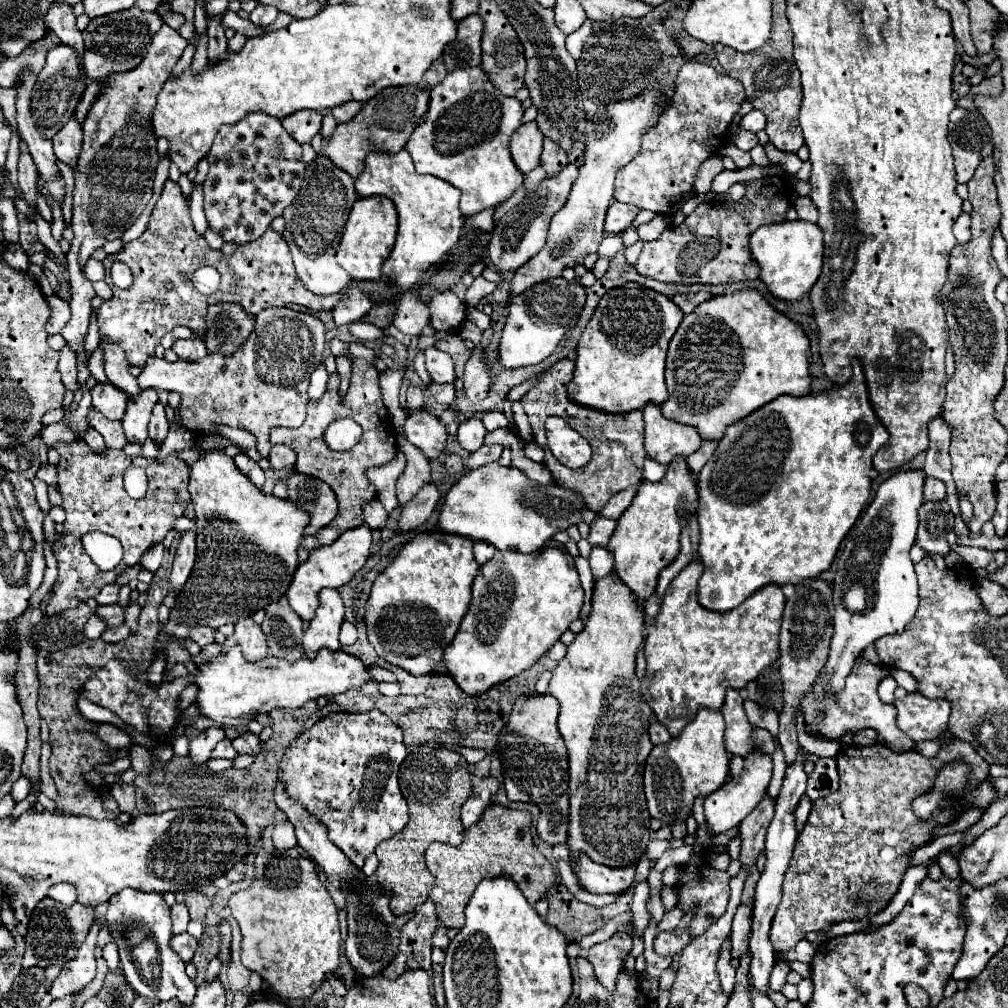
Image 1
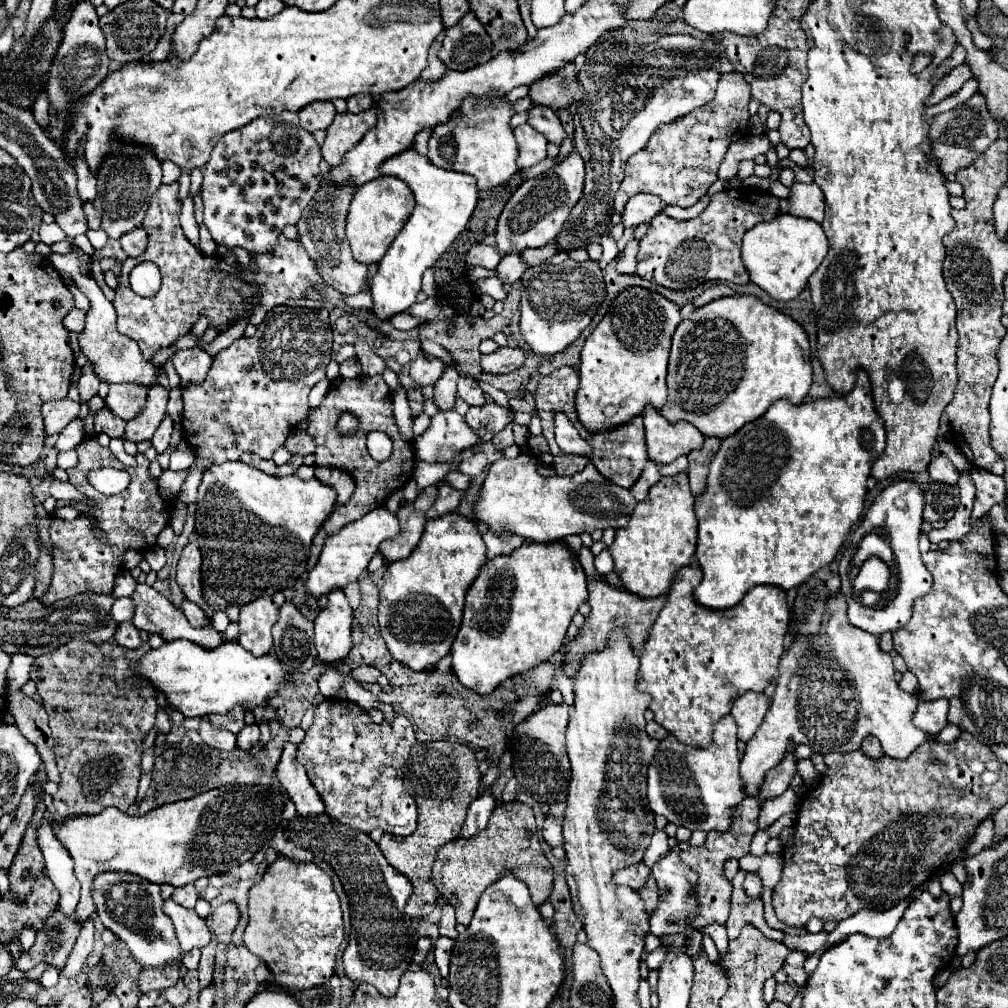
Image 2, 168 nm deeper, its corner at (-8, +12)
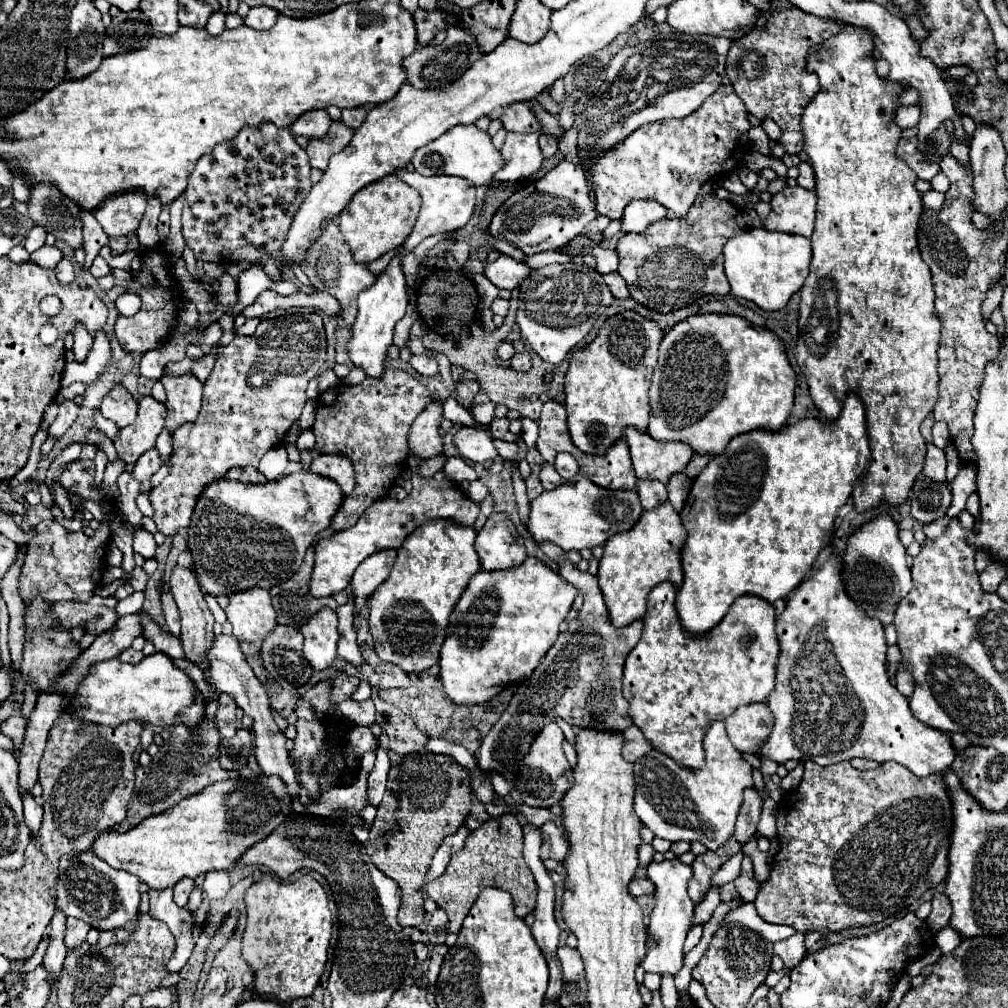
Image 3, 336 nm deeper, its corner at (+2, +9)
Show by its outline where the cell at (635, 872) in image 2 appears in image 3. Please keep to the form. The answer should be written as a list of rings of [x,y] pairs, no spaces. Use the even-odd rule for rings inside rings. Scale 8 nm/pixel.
[[[634,878],[630,882],[630,894],[632,896],[654,896],[654,882],[648,878],[644,878],[644,880]]]

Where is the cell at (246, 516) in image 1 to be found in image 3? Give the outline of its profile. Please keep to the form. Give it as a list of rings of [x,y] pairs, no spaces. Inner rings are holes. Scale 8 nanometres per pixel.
[[[310,470],[252,486],[226,478],[210,484],[188,526],[198,584],[212,596],[230,596],[246,588],[272,588],[286,582],[300,568],[314,536],[330,526],[342,500],[344,492],[332,478]]]

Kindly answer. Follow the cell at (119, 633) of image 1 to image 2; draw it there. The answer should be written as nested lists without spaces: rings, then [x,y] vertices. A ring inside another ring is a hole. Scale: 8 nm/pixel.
[[[120,623],[116,633],[114,633],[114,641],[118,645],[124,645],[124,647],[130,647],[130,649],[136,649],[142,645],[142,639],[138,635],[138,629],[132,625],[132,623]]]

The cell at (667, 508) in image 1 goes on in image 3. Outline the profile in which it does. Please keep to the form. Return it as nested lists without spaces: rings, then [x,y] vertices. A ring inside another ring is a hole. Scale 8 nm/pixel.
[[[670,502],[662,504],[654,512],[644,512],[636,528],[614,536],[604,544],[604,556],[598,566],[598,584],[608,606],[608,616],[616,628],[628,626],[646,612],[648,592],[660,582],[672,582],[674,586],[682,584],[682,564],[680,548],[684,544],[686,530],[682,528],[678,512]]]

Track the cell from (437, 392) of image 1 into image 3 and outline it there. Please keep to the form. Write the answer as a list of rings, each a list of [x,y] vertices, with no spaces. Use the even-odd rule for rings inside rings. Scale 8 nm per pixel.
[[[492,402],[474,406],[474,408],[472,408],[472,416],[474,416],[474,420],[480,422],[482,426],[490,426],[490,422],[492,422],[492,418],[494,418],[494,408],[496,408],[496,404],[492,404]]]

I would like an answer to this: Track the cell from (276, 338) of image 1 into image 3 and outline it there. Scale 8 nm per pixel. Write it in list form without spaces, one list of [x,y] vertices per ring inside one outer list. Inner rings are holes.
[[[318,312],[262,320],[254,336],[236,336],[230,346],[224,348],[224,352],[216,360],[210,378],[204,382],[204,404],[198,420],[194,424],[184,424],[182,428],[178,428],[178,432],[174,432],[170,474],[160,486],[150,490],[150,502],[154,508],[152,520],[156,522],[158,532],[162,532],[164,536],[178,534],[180,528],[186,528],[190,524],[194,506],[206,486],[222,478],[234,466],[256,468],[260,458],[270,448],[276,448],[284,442],[284,436],[288,434],[294,420],[300,418],[306,404],[306,386],[312,378],[320,374],[324,362],[326,334],[322,326],[322,316]]]

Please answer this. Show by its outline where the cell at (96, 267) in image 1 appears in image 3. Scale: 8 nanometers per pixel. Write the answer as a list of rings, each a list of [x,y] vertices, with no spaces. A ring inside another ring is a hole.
[[[96,256],[90,272],[92,272],[94,278],[100,278],[100,276],[106,276],[106,274],[110,272],[110,266],[108,266],[108,262],[106,262],[102,256]]]

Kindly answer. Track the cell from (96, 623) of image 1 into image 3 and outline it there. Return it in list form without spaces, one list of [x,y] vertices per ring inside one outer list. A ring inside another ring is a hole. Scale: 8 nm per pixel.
[[[134,592],[132,596],[128,596],[128,598],[124,598],[124,600],[118,602],[116,612],[118,612],[118,616],[140,612],[142,610],[142,602],[144,602],[144,592]]]

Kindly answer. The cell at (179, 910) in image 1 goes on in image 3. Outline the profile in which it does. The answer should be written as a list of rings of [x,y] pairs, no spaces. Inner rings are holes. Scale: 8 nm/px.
[[[192,878],[180,880],[180,882],[174,886],[174,902],[176,902],[178,906],[186,906],[192,888],[194,888],[194,880],[192,880]]]

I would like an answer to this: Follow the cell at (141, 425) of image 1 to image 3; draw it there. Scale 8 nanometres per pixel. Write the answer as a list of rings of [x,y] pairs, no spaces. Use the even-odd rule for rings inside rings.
[[[152,396],[140,398],[138,404],[140,408],[136,422],[122,428],[114,438],[116,452],[126,464],[136,464],[136,460],[144,452],[152,450],[156,446],[158,434],[164,430],[164,418],[166,418],[164,404],[156,402]]]

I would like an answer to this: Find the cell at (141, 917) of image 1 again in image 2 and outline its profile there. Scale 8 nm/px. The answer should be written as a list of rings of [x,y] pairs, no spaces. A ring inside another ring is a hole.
[[[112,871],[102,873],[96,879],[96,893],[92,895],[96,903],[96,913],[100,915],[100,921],[106,929],[116,933],[130,949],[134,961],[142,969],[158,969],[164,971],[172,965],[182,965],[184,951],[180,949],[180,943],[174,933],[172,919],[162,911],[164,899],[160,895],[160,885],[144,881],[142,877],[136,877],[132,873]]]

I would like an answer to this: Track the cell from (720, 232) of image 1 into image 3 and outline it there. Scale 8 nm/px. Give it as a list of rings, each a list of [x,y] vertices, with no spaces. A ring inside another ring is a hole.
[[[698,194],[692,208],[684,218],[676,220],[658,220],[652,224],[650,230],[642,234],[624,234],[618,240],[616,252],[620,258],[618,274],[626,280],[630,298],[634,298],[644,308],[656,310],[660,314],[674,312],[678,308],[694,304],[700,296],[724,296],[730,292],[730,286],[726,284],[726,276],[722,272],[722,244],[730,240],[732,236],[748,230],[748,224],[744,220],[744,210],[736,208],[728,200],[720,200],[716,194]]]

